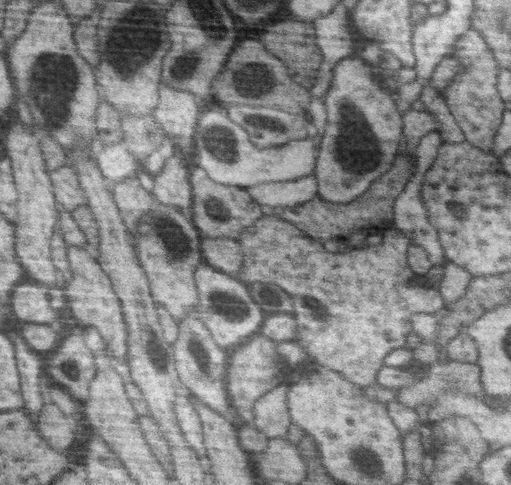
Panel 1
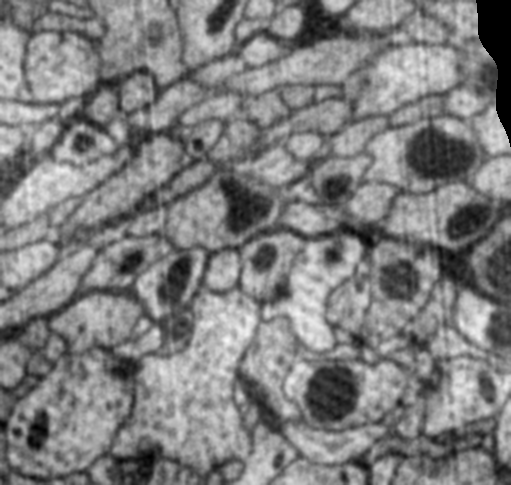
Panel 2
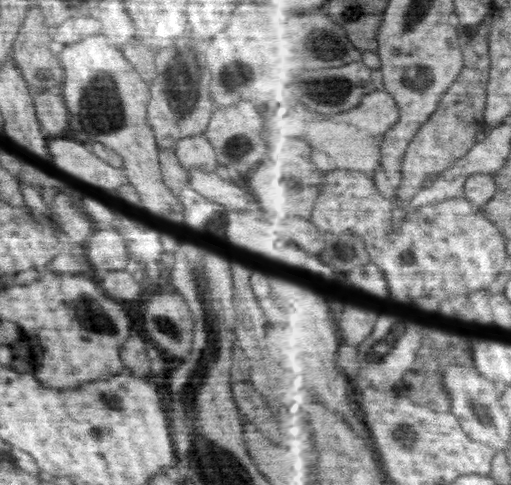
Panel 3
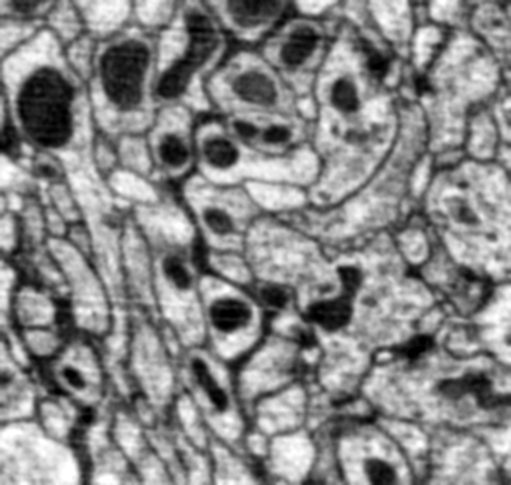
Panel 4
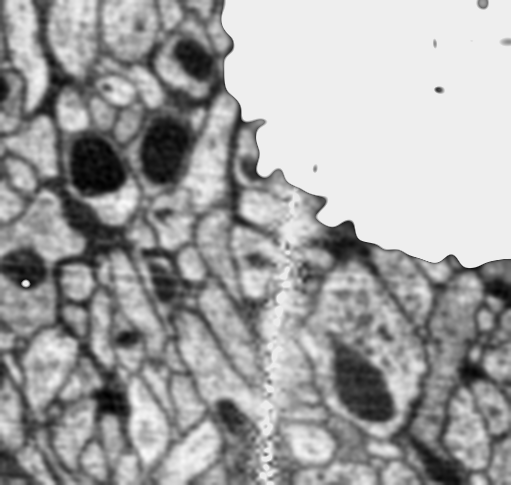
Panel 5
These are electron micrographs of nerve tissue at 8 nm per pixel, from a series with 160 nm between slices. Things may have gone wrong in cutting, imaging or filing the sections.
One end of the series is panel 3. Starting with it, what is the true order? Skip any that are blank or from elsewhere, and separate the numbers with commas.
3, 4, 1, 2, 5

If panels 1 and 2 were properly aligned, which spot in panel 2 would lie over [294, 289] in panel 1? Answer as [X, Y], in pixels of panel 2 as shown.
[192, 353]

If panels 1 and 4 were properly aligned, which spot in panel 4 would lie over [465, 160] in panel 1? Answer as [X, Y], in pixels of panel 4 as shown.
[463, 160]

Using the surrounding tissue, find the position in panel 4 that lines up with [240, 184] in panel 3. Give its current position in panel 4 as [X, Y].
[174, 203]

